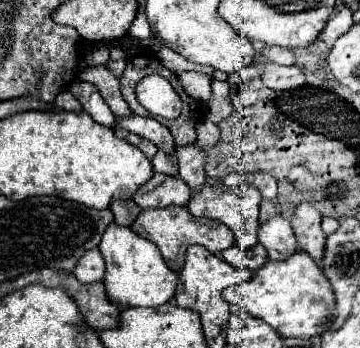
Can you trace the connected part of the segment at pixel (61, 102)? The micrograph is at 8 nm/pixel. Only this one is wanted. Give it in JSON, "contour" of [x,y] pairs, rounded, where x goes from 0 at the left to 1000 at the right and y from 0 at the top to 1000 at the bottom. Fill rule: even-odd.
{"contour":[[[178,256],[178,261],[156,279],[150,302],[156,302],[161,313],[178,313],[178,319],[222,319],[222,313],[228,313],[228,302],[206,284],[206,273],[200,273],[189,256]]]}

